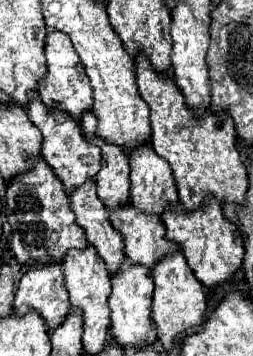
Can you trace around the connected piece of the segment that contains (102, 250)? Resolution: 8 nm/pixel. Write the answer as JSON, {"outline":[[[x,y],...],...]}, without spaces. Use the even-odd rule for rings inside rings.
{"outline":[[[88,180],[88,184],[76,188],[68,198],[72,212],[76,214],[74,222],[86,232],[88,244],[94,246],[98,256],[106,262],[106,270],[116,274],[124,260],[124,244],[122,236],[112,228],[108,210],[104,210],[104,204],[96,194],[96,182]]]}

